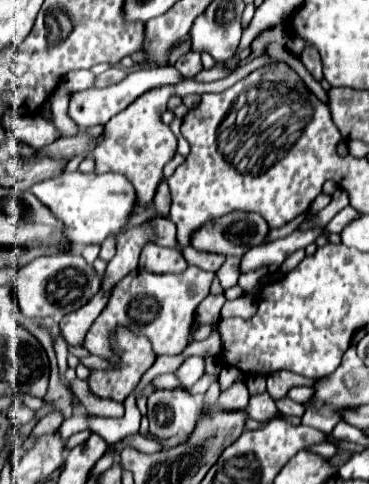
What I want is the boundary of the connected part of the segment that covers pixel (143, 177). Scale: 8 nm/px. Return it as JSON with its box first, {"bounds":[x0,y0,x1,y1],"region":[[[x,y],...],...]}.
{"bounds":[93,56,273,204],"region":[[[269,56],[255,58],[251,64],[237,68],[227,78],[217,80],[217,82],[203,84],[197,80],[181,80],[177,84],[159,86],[159,88],[153,88],[151,92],[145,92],[133,104],[129,104],[129,108],[125,108],[125,112],[121,112],[121,116],[113,116],[113,120],[109,120],[109,124],[105,124],[105,140],[93,152],[95,162],[97,162],[95,172],[119,172],[119,174],[127,176],[129,182],[133,182],[133,186],[137,190],[139,204],[149,204],[153,200],[157,184],[163,178],[163,166],[173,158],[173,154],[177,150],[177,138],[173,136],[169,126],[163,124],[163,120],[161,120],[161,114],[167,110],[169,98],[171,96],[185,98],[189,94],[221,92],[221,90],[233,86],[237,80],[241,80],[241,76],[249,74],[253,68],[259,68],[261,64],[265,64],[265,60],[273,60],[273,58],[269,58]]]}

